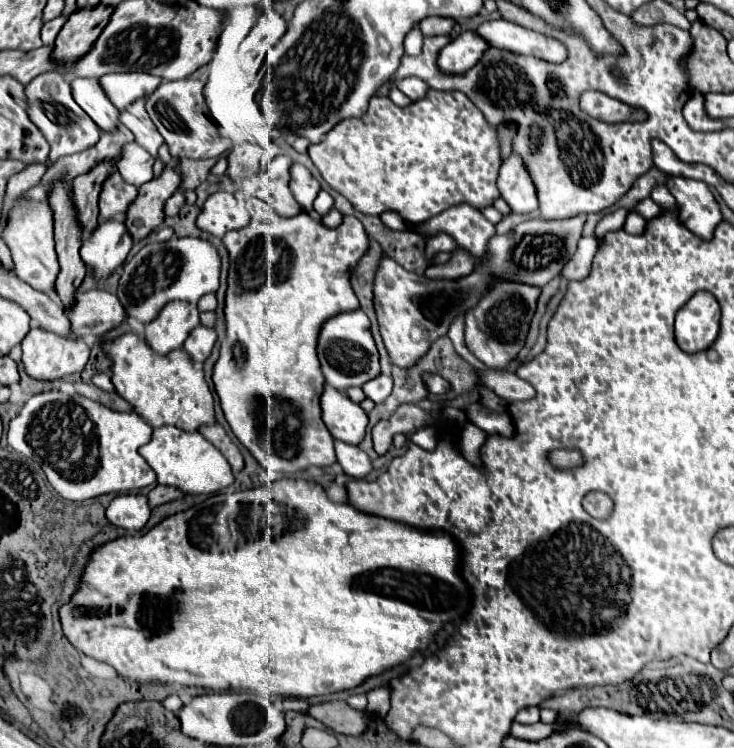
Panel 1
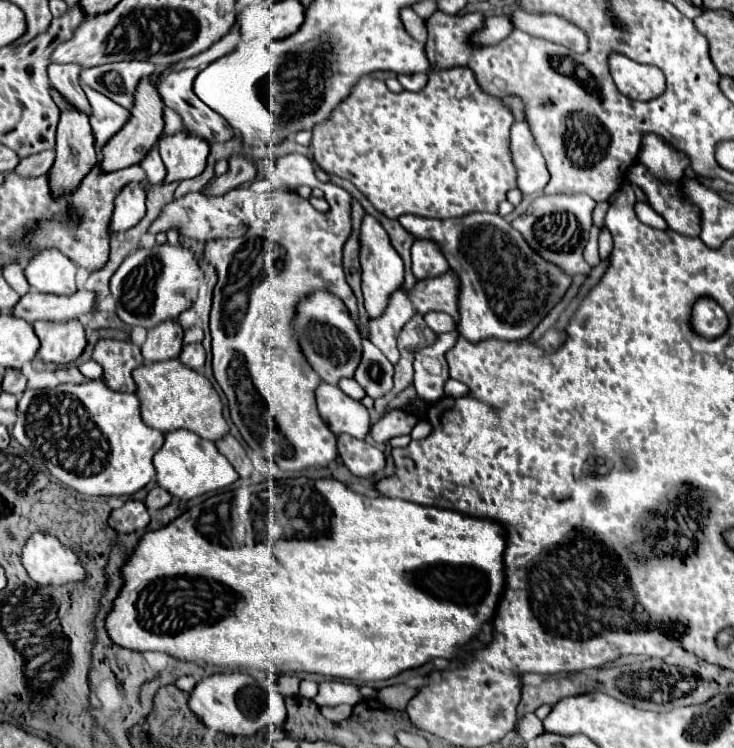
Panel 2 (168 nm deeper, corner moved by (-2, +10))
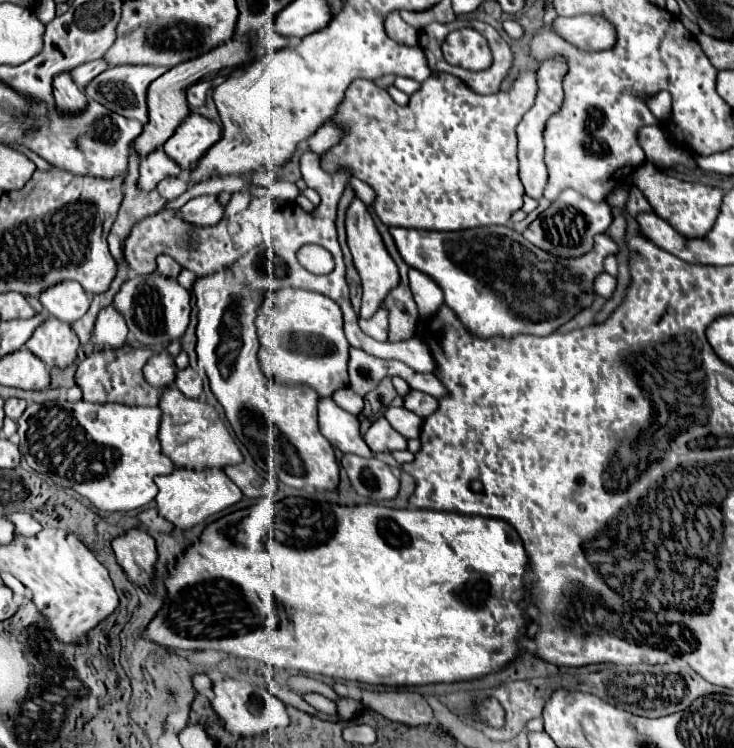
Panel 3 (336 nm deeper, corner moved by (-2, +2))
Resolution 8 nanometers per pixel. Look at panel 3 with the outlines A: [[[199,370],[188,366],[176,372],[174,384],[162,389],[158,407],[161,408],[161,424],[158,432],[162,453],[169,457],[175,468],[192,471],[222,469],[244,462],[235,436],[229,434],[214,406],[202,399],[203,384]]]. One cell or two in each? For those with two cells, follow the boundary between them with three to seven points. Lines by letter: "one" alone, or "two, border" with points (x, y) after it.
A: two, border (174, 384), (185, 396), (201, 399)

